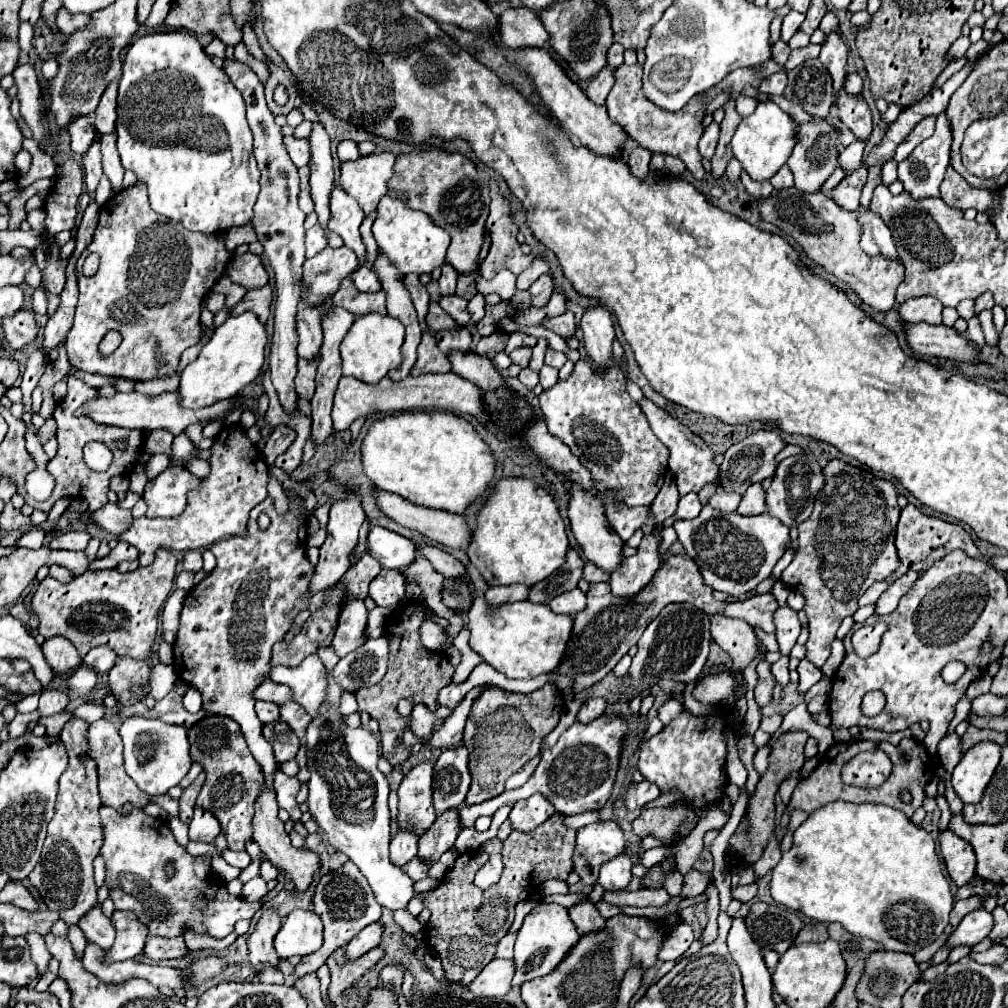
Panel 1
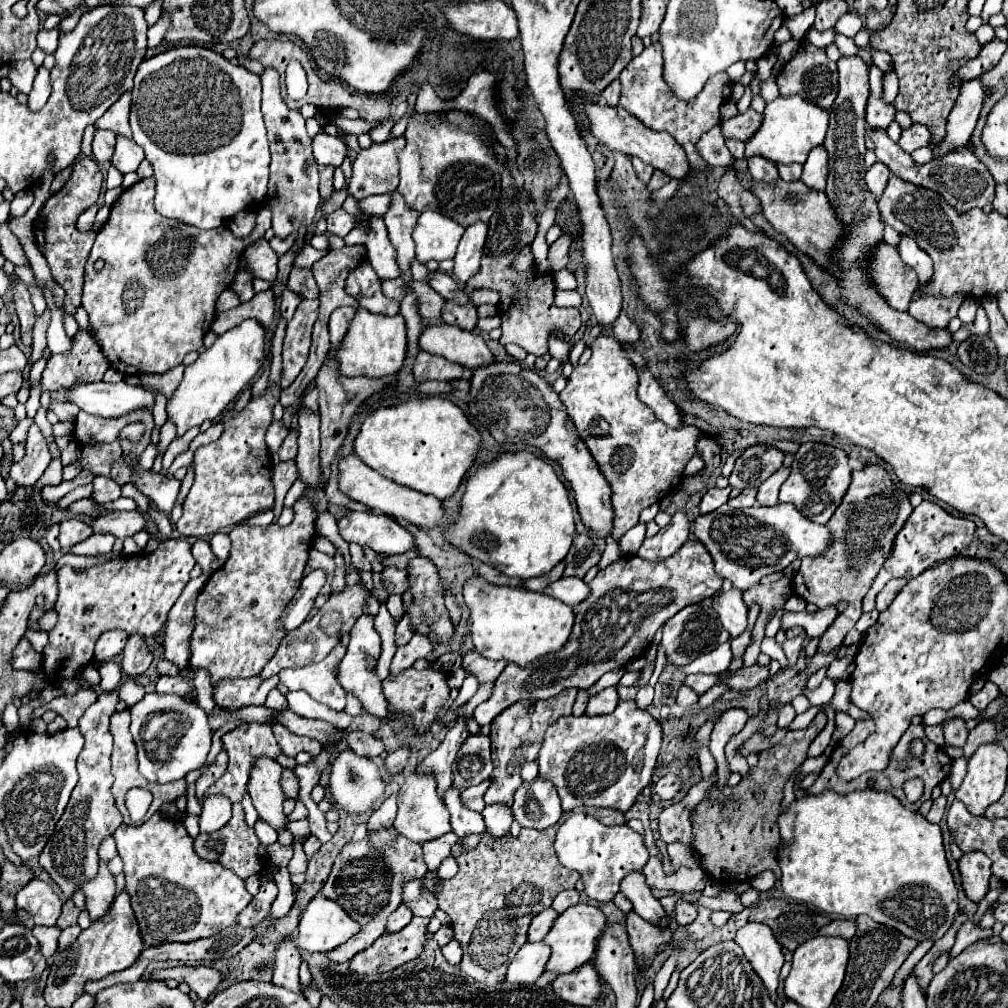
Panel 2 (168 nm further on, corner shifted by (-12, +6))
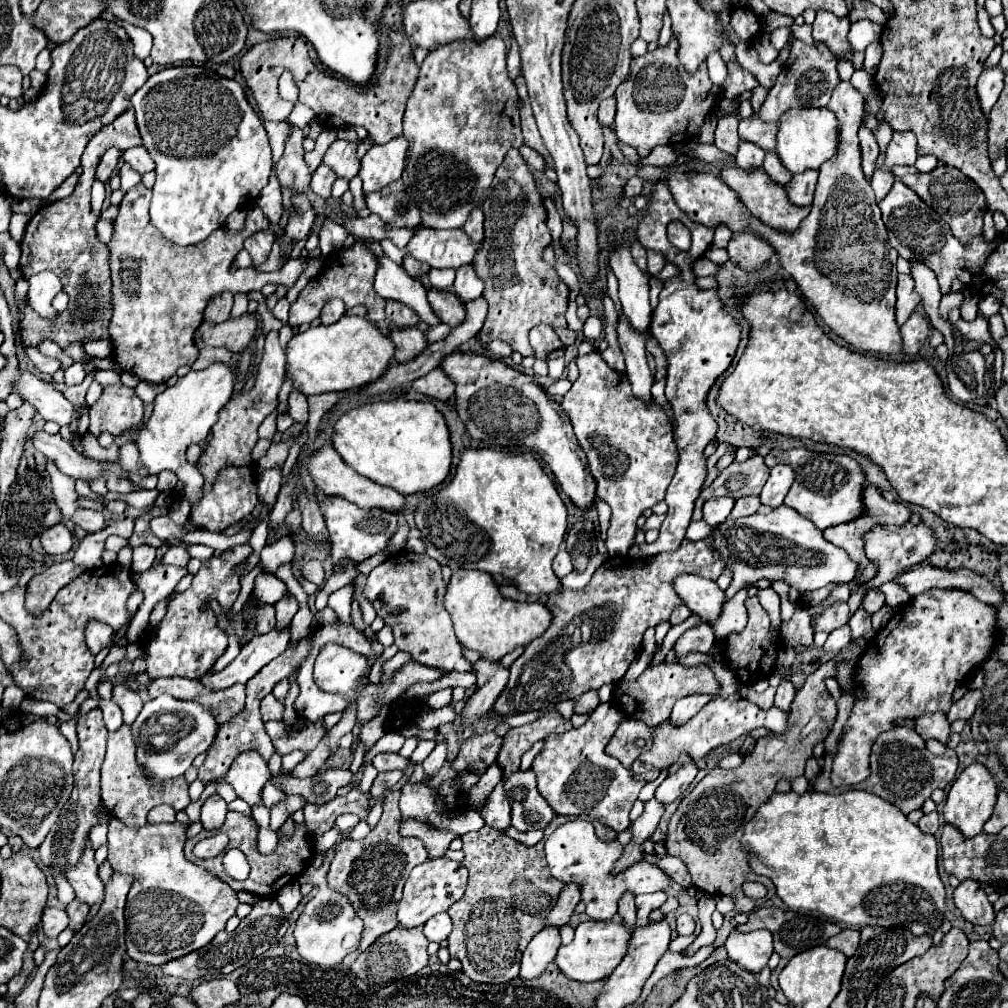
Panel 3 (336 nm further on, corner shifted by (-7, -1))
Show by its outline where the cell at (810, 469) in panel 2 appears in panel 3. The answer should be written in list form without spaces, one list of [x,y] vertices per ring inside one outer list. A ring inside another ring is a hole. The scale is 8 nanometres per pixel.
[[[773,449],[765,463],[769,467],[777,463],[787,463],[795,471],[795,481],[785,497],[785,505],[807,517],[815,523],[817,529],[825,531],[827,527],[839,525],[843,521],[851,521],[861,515],[863,503],[861,503],[861,489],[865,483],[865,477],[861,473],[861,467],[855,459],[847,455],[833,455],[833,453],[815,453],[809,449],[791,449],[791,451],[777,451]]]

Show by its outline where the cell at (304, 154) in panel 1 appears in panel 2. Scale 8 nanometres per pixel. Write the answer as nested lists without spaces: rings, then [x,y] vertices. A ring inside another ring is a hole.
[[[320,132],[314,138],[314,158],[318,164],[330,164],[330,166],[342,166],[344,158],[348,156],[348,146],[326,132]]]

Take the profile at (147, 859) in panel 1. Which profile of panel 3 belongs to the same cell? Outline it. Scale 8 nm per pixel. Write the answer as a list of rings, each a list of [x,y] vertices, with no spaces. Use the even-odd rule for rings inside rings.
[[[117,819],[109,823],[109,863],[115,871],[127,873],[133,877],[131,891],[127,895],[125,905],[125,921],[127,921],[127,955],[135,961],[143,961],[149,965],[163,965],[171,959],[183,957],[195,949],[205,947],[217,931],[225,929],[229,917],[235,915],[239,899],[237,893],[215,875],[205,871],[203,867],[189,863],[183,855],[185,845],[185,827],[183,823],[161,823],[161,825],[145,825],[141,829],[129,829]]]

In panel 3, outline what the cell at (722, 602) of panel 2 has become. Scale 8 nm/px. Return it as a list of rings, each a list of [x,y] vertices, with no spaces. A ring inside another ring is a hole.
[[[681,575],[675,579],[675,591],[705,623],[715,625],[719,621],[725,605],[725,591],[721,591],[715,581],[699,575]]]

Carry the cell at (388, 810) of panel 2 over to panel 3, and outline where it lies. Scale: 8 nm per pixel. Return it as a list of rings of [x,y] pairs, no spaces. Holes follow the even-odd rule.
[[[391,789],[383,797],[383,815],[379,823],[371,829],[371,833],[361,841],[343,839],[335,847],[335,857],[331,861],[327,873],[329,889],[347,895],[351,907],[363,919],[365,929],[361,935],[361,943],[357,953],[363,953],[375,939],[389,933],[397,927],[397,905],[401,899],[403,885],[413,867],[427,861],[427,851],[417,837],[401,837],[399,835],[399,807],[397,807],[397,789]]]

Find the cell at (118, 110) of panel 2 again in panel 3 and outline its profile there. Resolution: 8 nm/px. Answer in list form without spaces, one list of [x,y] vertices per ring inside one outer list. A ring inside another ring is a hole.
[[[127,109],[127,113],[121,113],[111,125],[105,125],[87,143],[87,149],[83,151],[81,157],[83,173],[79,175],[79,183],[75,191],[65,199],[41,207],[27,223],[25,237],[21,241],[23,255],[21,255],[19,269],[23,277],[29,277],[45,269],[53,271],[61,279],[63,291],[69,295],[69,307],[61,313],[55,325],[41,325],[41,317],[29,305],[25,305],[25,315],[21,321],[23,345],[37,347],[37,343],[43,337],[57,341],[59,347],[65,347],[67,343],[73,341],[83,343],[85,339],[109,339],[107,323],[111,319],[111,293],[109,293],[111,277],[109,277],[109,263],[107,263],[107,245],[95,237],[93,227],[97,223],[97,217],[91,215],[89,193],[93,181],[96,180],[97,163],[109,147],[131,149],[139,145],[141,145],[141,137],[135,125],[135,113],[133,109]]]

